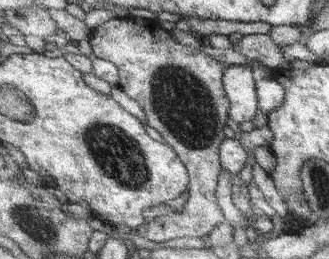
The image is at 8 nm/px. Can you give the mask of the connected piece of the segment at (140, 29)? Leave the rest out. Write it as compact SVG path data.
M118 16L99 25L89 39L95 56L111 61L119 67L121 88L145 112L146 122L176 150L190 174L189 197L177 214L161 215L148 224L145 237L153 242L171 238L200 237L206 241L211 231L227 221L216 195L219 176L223 171L220 150L225 137L225 126L230 118L230 101L224 86L226 64L211 58L200 48L191 48L177 42L171 32L161 28L157 20L133 16Z

